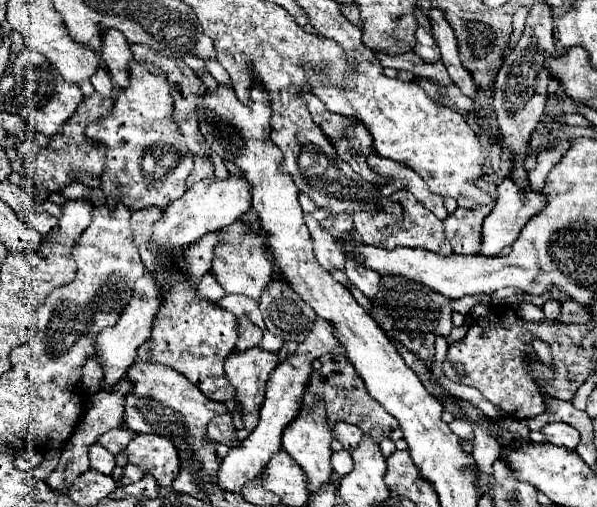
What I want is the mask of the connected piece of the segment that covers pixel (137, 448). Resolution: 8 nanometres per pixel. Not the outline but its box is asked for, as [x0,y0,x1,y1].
[125,435,179,489]

